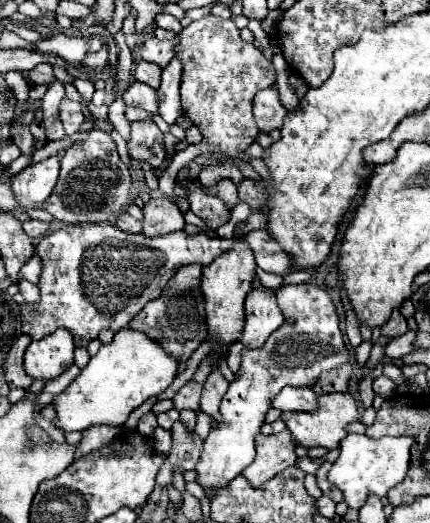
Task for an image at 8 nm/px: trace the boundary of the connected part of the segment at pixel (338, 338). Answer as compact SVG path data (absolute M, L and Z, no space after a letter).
M287 284L275 290L279 308L283 310L285 322L275 330L263 348L249 348L245 346L241 352L241 368L235 374L235 380L229 384L227 394L221 400L221 416L223 420L217 422L215 428L211 428L209 436L205 438L205 448L201 452L201 460L195 466L197 482L205 488L209 494L213 488L221 488L227 482L231 482L237 474L241 474L255 458L255 436L259 434L265 414L271 408L271 400L281 392L285 386L313 386L319 380L319 374L333 370L341 364L351 362L351 354L343 342L343 334L339 330L339 314L337 308L325 288L319 288L315 284Z

